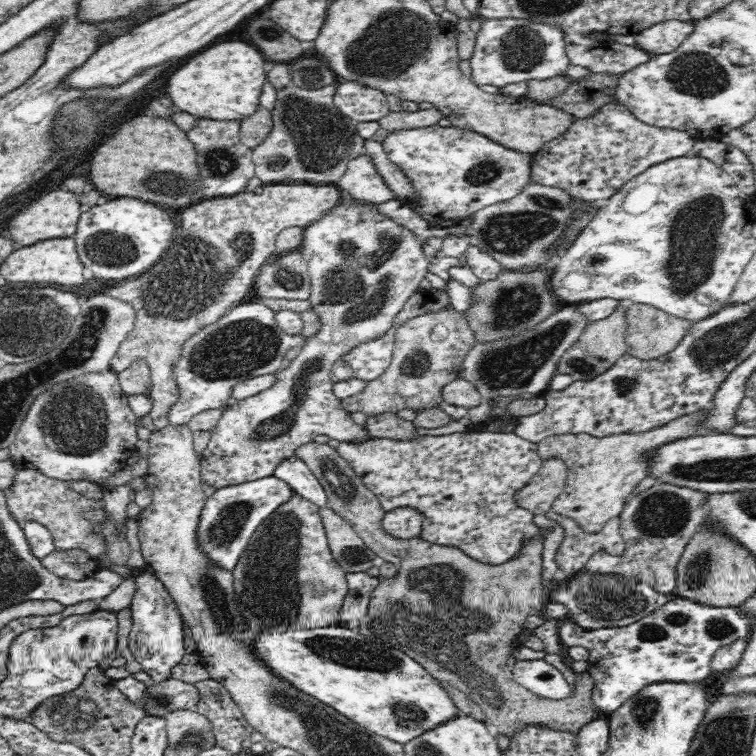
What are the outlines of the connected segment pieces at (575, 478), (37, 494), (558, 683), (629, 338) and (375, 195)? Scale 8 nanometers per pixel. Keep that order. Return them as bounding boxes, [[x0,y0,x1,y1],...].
[[537,409,708,534],[3,468,107,558],[512,659,575,701],[625,303,691,360],[338,155,397,204]]

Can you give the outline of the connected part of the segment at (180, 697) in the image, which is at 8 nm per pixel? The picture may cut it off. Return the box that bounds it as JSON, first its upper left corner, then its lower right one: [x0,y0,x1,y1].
[140,677,200,717]

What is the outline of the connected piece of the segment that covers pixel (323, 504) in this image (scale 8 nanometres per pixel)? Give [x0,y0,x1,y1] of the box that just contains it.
[274,456,328,508]

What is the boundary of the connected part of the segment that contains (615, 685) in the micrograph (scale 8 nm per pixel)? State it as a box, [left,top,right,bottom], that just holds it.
[558,596,755,717]

